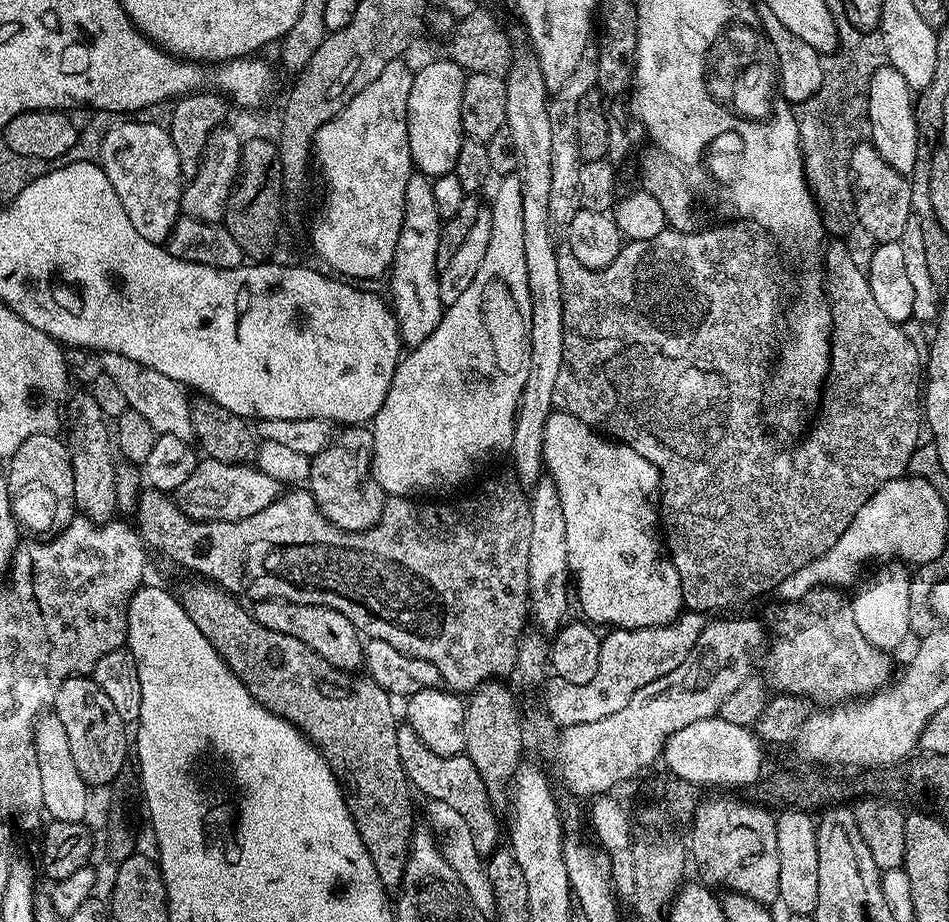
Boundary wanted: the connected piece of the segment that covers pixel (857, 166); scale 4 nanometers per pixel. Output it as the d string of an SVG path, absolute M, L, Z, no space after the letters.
M862 142L854 150L851 175L856 213L862 226L866 226L866 230L870 230L872 237L879 243L899 241L907 219L914 215L910 202L912 186L909 177L894 170L894 166L890 166L890 162L886 162L870 142Z

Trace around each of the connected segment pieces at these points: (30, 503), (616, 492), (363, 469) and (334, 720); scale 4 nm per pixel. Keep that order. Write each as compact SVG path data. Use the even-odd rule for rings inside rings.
M47 432L26 438L7 461L8 493L12 512L21 529L40 538L61 532L77 516L74 502L74 466L67 443L59 435Z
M553 410L542 422L542 429L545 438L542 441L543 467L547 475L554 478L554 486L558 486L558 498L562 498L562 511L566 517L566 554L568 555L568 570L571 579L574 581L574 596L580 599L580 608L583 619L593 625L608 624L609 629L614 628L653 628L663 624L671 624L677 616L681 615L684 608L682 598L682 582L678 582L678 570L674 570L674 562L669 556L667 547L662 539L662 529L660 526L660 472L638 450L620 443L619 440L611 439L599 432L595 428L586 426L574 414Z
M344 426L333 435L332 441L316 456L311 457L312 466L306 483L307 491L318 502L320 512L333 526L344 532L361 532L367 528L373 528L380 520L384 509L386 493L372 473L372 451L374 450L374 438L371 427L368 426Z
M251 611L246 614L246 620L238 620L238 634L206 634L206 642L214 646L228 669L238 677L242 686L246 686L246 690L250 690L259 704L293 724L323 754L340 785L350 810L350 818L354 818L354 826L358 826L358 834L362 834L362 846L366 846L370 862L374 862L374 870L378 870L382 886L389 890L399 889L404 882L414 831L414 792L402 770L402 758L398 758L398 719L392 709L393 697L367 675L343 672L338 666L330 666L322 654L314 654L314 650L298 642L298 638L290 638L290 634L278 634L278 630L266 630L262 622L254 619Z

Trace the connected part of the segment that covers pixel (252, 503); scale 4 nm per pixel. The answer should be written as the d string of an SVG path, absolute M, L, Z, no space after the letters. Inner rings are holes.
M204 458L194 467L190 478L175 490L174 499L192 520L238 522L250 518L250 514L258 514L258 510L266 510L281 495L281 483L251 463L227 464Z

